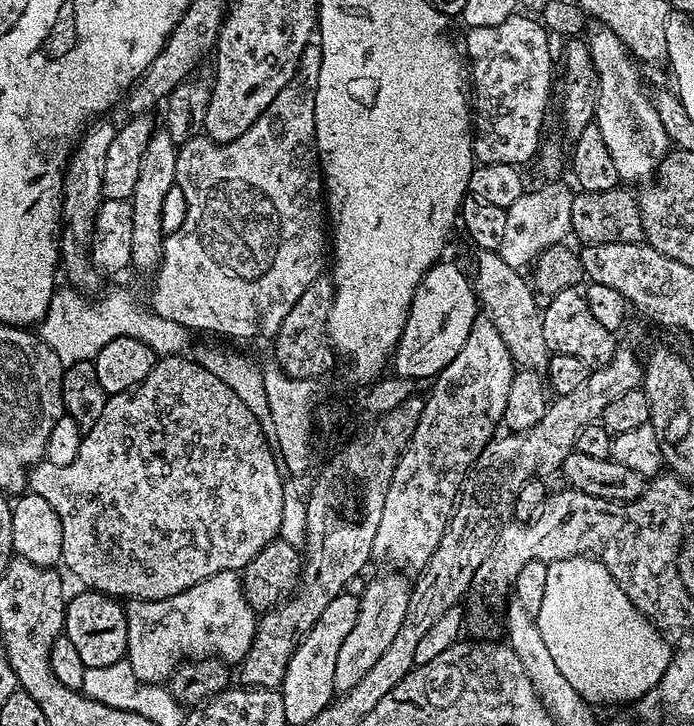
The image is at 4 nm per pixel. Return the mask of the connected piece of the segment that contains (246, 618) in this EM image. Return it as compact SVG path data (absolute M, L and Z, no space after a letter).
M219 572L182 594L174 594L169 600L133 600L126 604L128 614L128 665L141 680L149 684L163 685L172 673L186 660L215 658L229 666L239 665L244 660L254 642L258 612L244 593L241 577L235 572Z

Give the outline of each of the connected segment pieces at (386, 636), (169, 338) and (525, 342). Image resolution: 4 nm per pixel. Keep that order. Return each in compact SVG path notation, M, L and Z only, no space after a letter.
M388 570L385 576L376 576L360 596L360 613L354 624L354 630L346 634L346 642L342 642L342 650L338 650L338 663L334 666L334 682L337 693L349 692L366 674L370 668L382 658L382 652L394 638L398 638L398 629L402 626L402 618L406 618L406 606L410 602L412 584L398 570Z
M57 287L44 319L38 325L38 335L46 342L46 346L50 346L50 350L54 350L54 354L58 354L65 366L83 360L95 361L102 346L123 336L146 342L160 358L178 356L189 351L188 343L193 336L189 328L178 322L170 322L170 318L162 318L151 307L139 308L126 293L108 292L101 300L88 301L83 291L67 287Z
M480 250L475 254L474 287L479 307L492 319L494 326L498 326L498 334L502 334L517 369L543 373L548 367L550 353L542 331L542 308L536 303L536 293L532 291L531 283L525 277L523 280L520 277L523 275L517 269L506 266L499 251Z

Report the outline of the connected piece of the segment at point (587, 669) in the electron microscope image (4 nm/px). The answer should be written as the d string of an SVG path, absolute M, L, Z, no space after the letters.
M575 556L565 560L554 560L548 564L546 570L546 595L542 598L542 606L535 613L535 618L538 630L541 631L542 639L546 642L546 647L550 650L555 665L561 670L563 677L593 706L599 706L599 704L624 704L627 700L643 701L650 690L658 687L660 679L666 674L674 655L674 648L671 648L664 641L665 633L657 628L647 616L644 616L643 613L636 609L634 602L625 594L622 586L618 584L604 563L601 560L593 560L590 556Z

